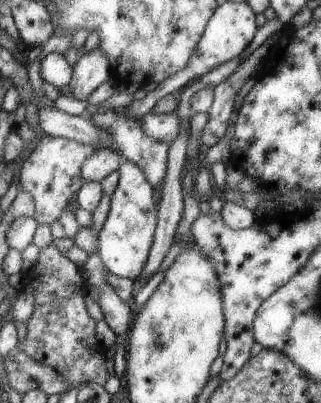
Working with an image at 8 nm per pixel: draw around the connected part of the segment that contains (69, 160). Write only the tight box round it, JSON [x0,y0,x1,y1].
[20,135,108,224]

